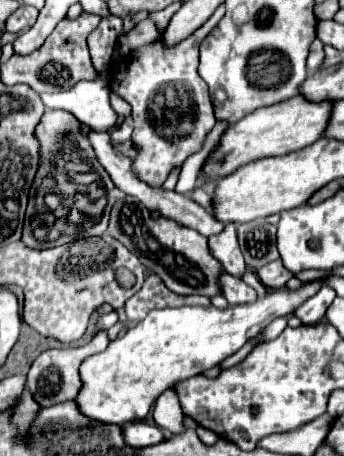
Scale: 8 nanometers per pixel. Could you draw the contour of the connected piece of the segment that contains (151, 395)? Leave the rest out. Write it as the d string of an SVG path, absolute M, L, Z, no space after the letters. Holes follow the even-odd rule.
M320 281L302 285L298 291L270 291L252 305L236 305L224 311L216 307L156 309L144 321L130 327L124 337L110 341L106 351L90 355L80 365L82 387L76 405L82 415L100 423L130 423L144 419L152 403L174 383L194 377L236 353L250 337L264 329L272 319L292 313L302 299L320 289ZM148 371L148 385L146 385Z

